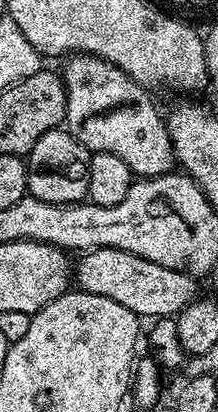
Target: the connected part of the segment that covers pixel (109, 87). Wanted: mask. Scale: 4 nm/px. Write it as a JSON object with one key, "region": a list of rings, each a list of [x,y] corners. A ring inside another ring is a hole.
{"region":[[[72,54],[63,64],[66,128],[88,148],[89,153],[105,152],[122,158],[136,178],[165,176],[177,167],[176,151],[165,117],[162,112],[160,116],[144,87],[118,70],[118,66],[97,56]]]}

